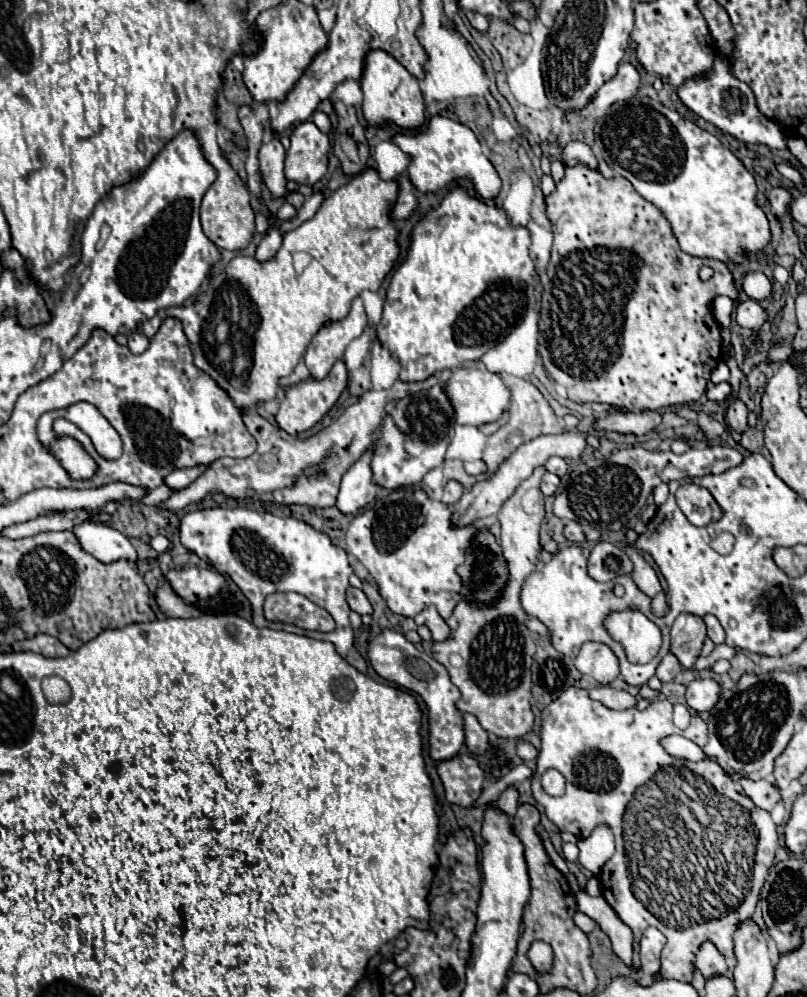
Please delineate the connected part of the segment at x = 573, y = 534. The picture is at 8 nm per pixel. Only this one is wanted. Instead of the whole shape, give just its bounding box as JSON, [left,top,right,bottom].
[563,520,585,544]

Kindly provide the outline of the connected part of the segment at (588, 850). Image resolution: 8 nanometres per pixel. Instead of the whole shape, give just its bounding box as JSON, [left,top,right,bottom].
[577,826,615,876]

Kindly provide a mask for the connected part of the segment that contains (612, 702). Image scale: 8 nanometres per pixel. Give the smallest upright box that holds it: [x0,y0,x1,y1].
[589,686,637,710]

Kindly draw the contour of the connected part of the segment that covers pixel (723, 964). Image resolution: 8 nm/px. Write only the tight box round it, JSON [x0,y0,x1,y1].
[695,940,727,978]

